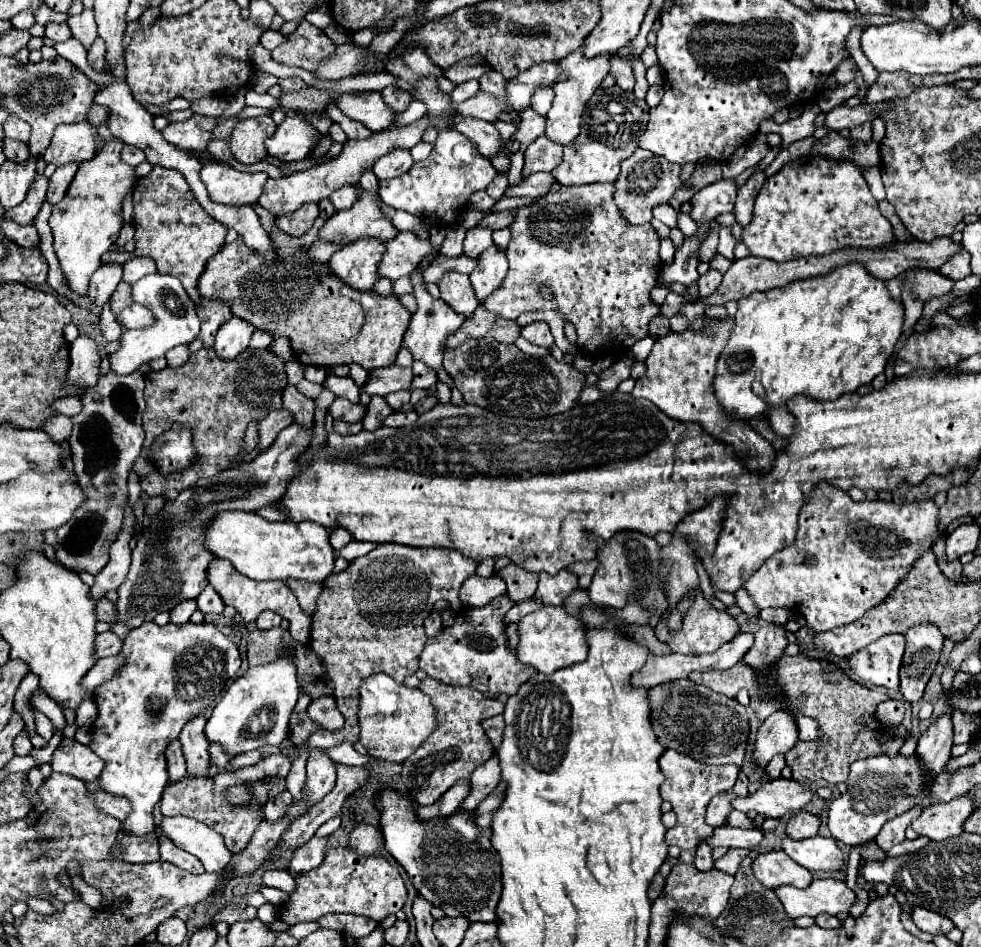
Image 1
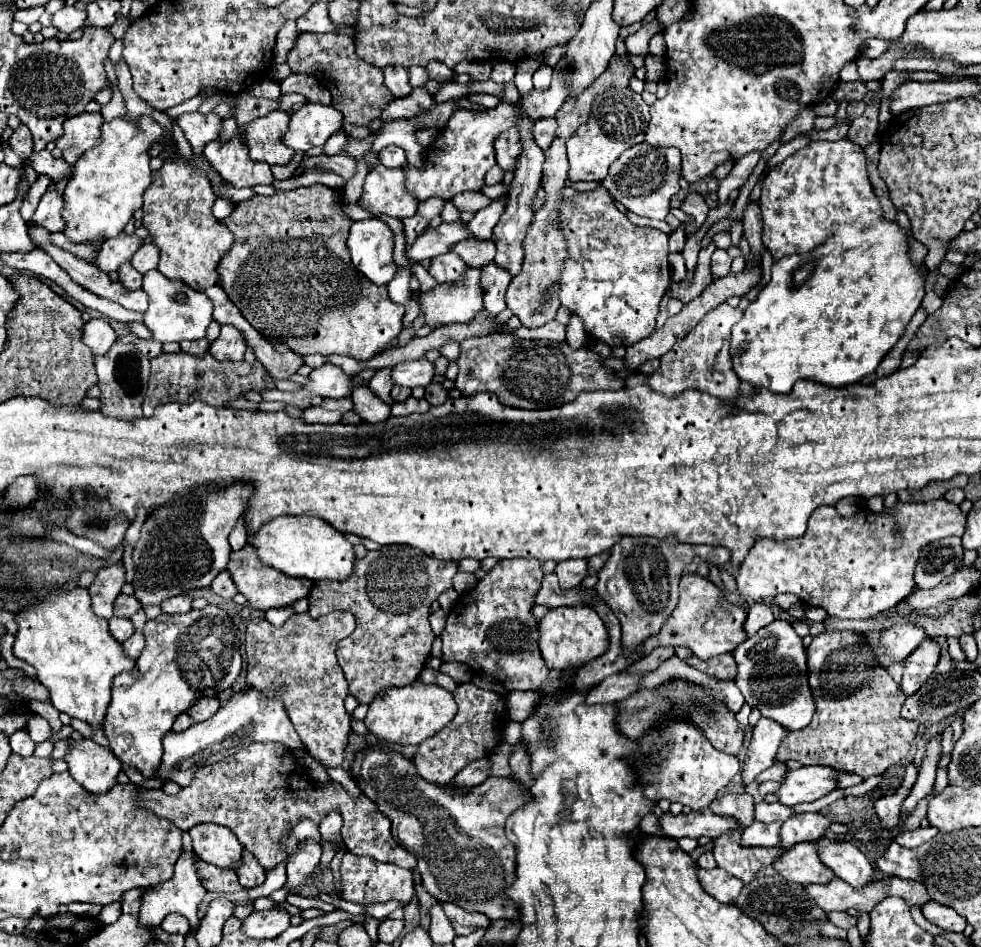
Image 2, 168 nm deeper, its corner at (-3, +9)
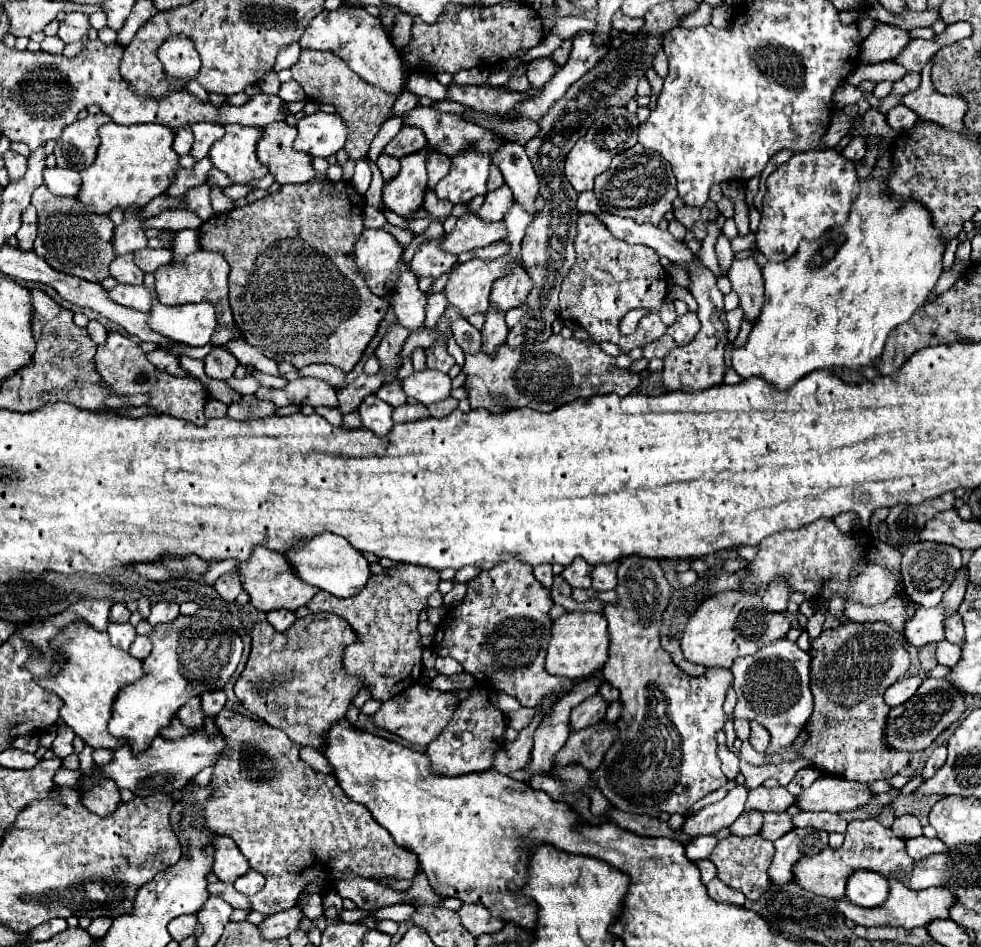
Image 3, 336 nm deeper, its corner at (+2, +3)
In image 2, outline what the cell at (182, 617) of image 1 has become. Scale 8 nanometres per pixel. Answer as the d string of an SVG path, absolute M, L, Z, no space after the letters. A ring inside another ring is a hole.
M180 594L176 598L168 598L168 602L162 602L162 612L166 614L180 614L180 612L188 612L192 610L192 596L188 594Z

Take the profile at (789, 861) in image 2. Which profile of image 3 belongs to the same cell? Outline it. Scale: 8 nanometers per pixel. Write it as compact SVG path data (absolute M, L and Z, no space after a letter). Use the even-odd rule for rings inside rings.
M853 820L845 832L845 842L847 844L839 850L827 848L813 858L799 860L799 864L795 864L795 870L793 870L795 882L817 896L839 900L839 898L845 898L847 878L857 870L871 870L871 872L877 872L881 876L895 878L895 880L899 880L901 872L905 874L913 872L915 860L907 856L905 840L897 838L891 828L881 826L877 820Z

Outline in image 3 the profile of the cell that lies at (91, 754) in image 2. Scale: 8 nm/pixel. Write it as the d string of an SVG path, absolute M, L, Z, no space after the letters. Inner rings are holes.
M103 780L99 784L95 784L95 788L91 788L83 800L85 808L89 808L93 814L99 816L109 816L115 812L117 804L121 802L119 796L119 788L115 788L115 784L111 784L111 780Z

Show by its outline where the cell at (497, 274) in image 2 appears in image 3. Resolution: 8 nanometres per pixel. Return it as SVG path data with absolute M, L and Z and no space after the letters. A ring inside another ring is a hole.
M491 308L485 316L487 316L487 322L485 322L483 330L481 330L481 334L483 334L483 346L481 346L481 350L487 352L489 356L495 356L497 348L505 344L509 328L507 328L505 318L503 318L501 312L497 312L497 310Z

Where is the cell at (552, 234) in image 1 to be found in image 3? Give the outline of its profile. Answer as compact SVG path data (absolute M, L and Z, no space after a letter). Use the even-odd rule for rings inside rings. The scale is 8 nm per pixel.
M581 214L577 230L577 260L575 268L569 270L567 278L563 278L561 284L559 316L563 320L573 320L577 326L585 328L591 334L591 340L613 342L623 352L629 352L637 346L647 346L663 336L663 332L667 332L667 326L661 322L659 310L667 294L667 274L659 264L657 252L647 246L631 246L611 236L611 232L607 232L607 228L599 220L595 220L593 214ZM635 308L649 310L649 314L641 318L639 328L631 336L621 336L619 322L629 310Z

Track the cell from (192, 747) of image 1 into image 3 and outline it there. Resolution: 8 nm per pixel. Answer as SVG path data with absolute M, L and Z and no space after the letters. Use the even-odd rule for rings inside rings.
M219 690L219 692L207 692L207 696L201 696L201 700L203 700L203 714L215 716L219 710L223 710L227 696L223 690Z

